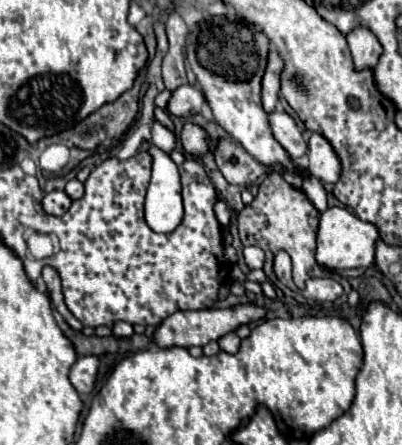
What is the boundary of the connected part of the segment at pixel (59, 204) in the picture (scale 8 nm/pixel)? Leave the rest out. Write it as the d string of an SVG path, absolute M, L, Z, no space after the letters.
M50 191L42 199L44 211L54 217L62 217L70 209L70 203L72 203L72 199L66 195L66 191Z

